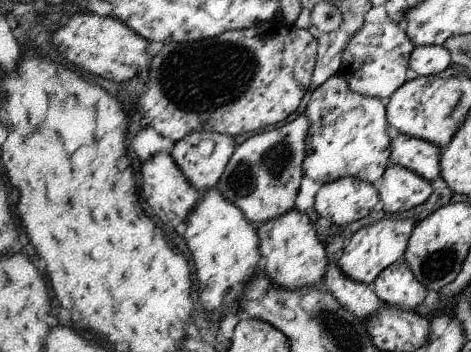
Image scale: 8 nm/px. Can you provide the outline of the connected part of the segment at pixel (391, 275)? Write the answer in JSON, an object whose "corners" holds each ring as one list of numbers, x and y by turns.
{"corners":[[400,259,386,268,372,283,377,296,391,307,413,310,424,302,428,290,410,265]]}

